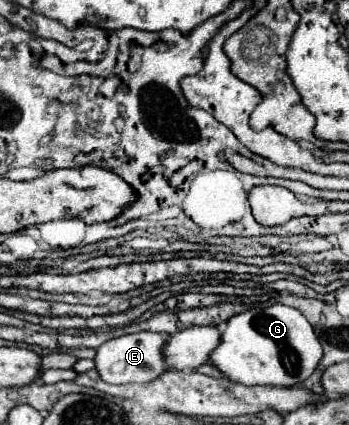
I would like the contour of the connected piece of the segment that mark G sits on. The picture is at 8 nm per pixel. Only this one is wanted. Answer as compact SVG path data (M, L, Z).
M273 305L267 309L249 309L233 315L221 331L221 341L209 355L227 379L241 385L275 385L291 387L303 383L323 357L319 339L301 311L287 305Z

